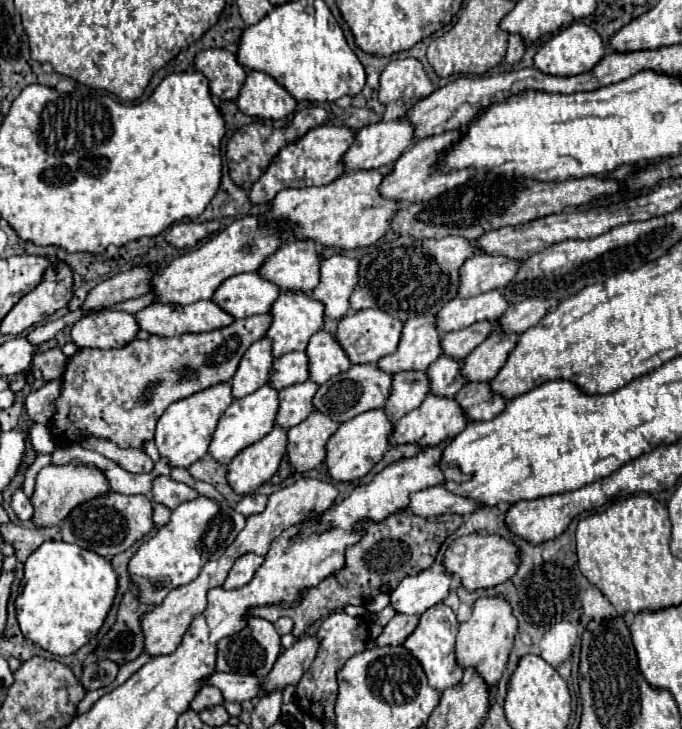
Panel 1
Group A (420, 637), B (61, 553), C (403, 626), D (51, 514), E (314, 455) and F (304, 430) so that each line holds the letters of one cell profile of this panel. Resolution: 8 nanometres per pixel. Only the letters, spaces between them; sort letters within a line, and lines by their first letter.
A
B
C
D
E F

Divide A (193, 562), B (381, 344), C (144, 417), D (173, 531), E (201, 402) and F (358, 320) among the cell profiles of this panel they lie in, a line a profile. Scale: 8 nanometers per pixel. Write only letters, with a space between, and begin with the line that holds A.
A D
B F
C
E

